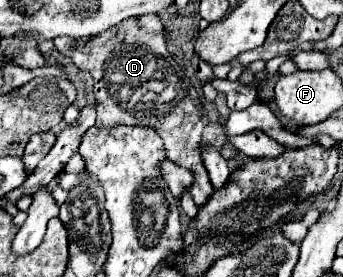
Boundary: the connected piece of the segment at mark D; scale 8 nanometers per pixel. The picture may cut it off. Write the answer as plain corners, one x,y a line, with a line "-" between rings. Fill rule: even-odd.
141,16
129,18
109,32
89,38
85,44
77,44
75,38
55,38
55,48
71,58
77,68
93,76
93,94
97,100
97,126
133,124
149,126
163,138
167,158
183,168
197,172
197,184
189,190
195,204
201,208
213,194
213,184
201,160
201,130
207,126
205,110
201,108
191,84
185,84
185,72
167,52
161,18

